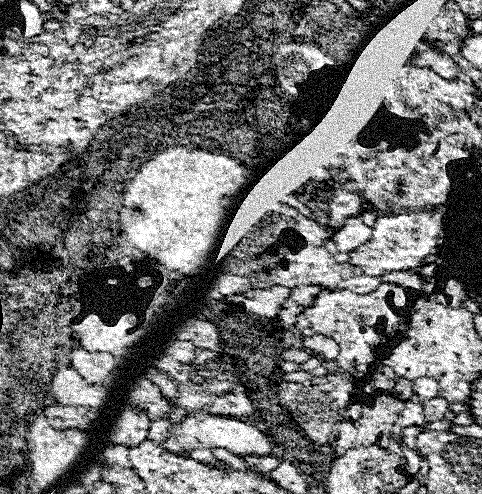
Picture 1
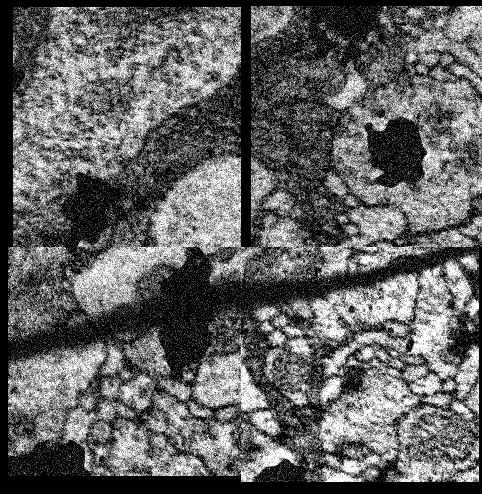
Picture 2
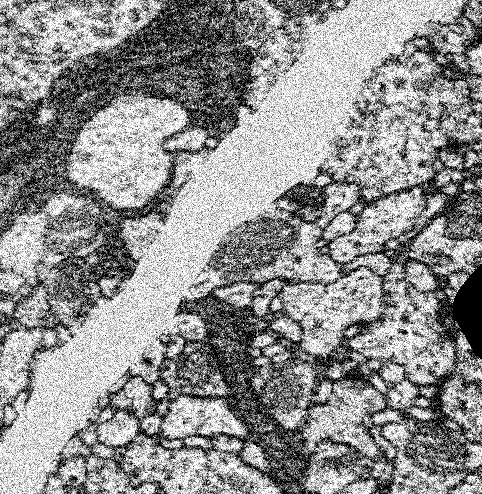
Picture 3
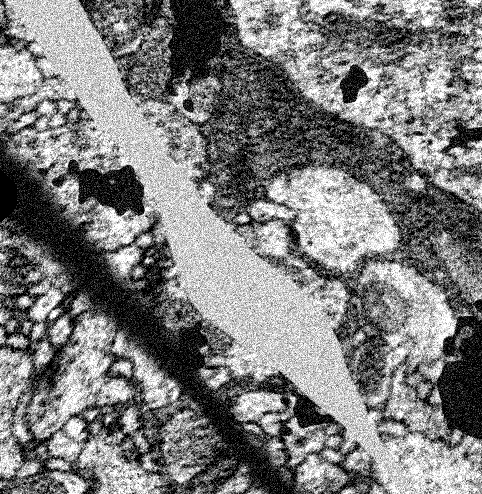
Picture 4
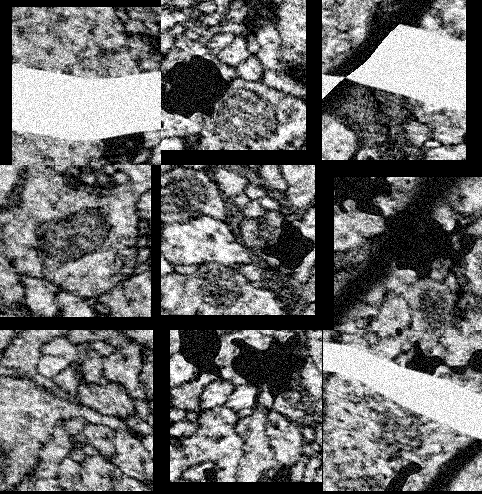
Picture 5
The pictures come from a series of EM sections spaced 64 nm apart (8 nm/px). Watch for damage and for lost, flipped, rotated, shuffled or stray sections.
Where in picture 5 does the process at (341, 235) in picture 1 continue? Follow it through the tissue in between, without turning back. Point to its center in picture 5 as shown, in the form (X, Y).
(182, 367)

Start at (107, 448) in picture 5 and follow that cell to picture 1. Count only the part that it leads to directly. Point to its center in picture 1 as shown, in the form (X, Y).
(130, 428)

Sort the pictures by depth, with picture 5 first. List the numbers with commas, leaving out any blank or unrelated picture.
5, 2, 4, 3, 1

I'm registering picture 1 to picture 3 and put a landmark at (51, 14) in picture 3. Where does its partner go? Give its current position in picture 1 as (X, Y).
(96, 65)

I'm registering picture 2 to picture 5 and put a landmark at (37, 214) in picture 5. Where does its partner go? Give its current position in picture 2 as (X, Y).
(259, 247)

